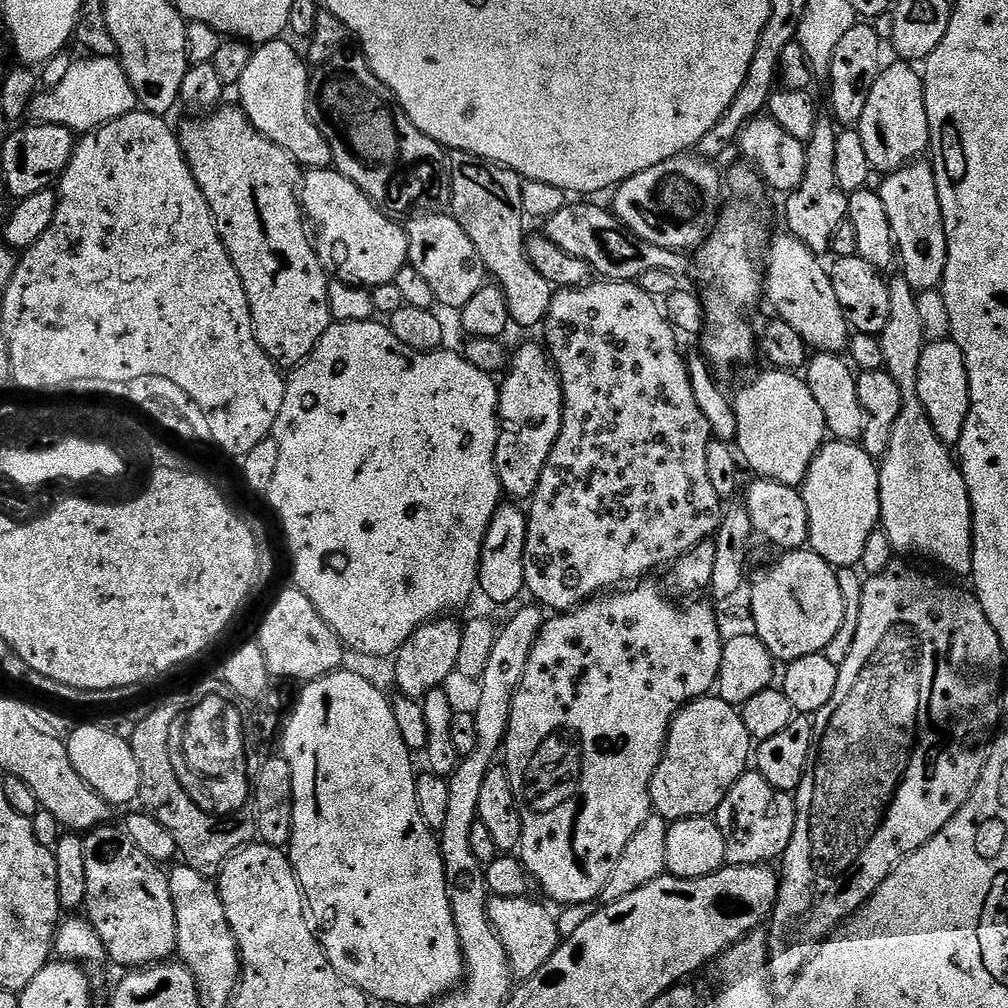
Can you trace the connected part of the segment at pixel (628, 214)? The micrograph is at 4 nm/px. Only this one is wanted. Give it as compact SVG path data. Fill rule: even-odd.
M698 154L658 162L658 166L634 174L615 189L611 211L631 235L654 242L654 246L666 246L682 253L695 250L708 239L718 219L722 172L716 167L713 161L704 160Z

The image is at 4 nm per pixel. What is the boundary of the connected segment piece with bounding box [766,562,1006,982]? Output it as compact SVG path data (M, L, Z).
M893 562L877 576L868 576L863 581L863 586L858 634L854 634L854 646L850 646L846 662L839 665L838 687L834 690L834 698L830 698L830 702L826 702L826 706L815 713L806 774L794 793L796 825L790 838L790 846L786 846L778 868L780 889L766 928L768 974L773 981L795 980L800 971L816 957L821 944L868 903L896 865L918 851L926 842L930 842L930 838L934 838L934 834L938 834L942 826L946 826L946 822L950 822L950 818L958 814L982 774L984 761L988 758L988 747L997 731L996 723L1000 720L1000 675L1004 672L1006 654L998 642L994 626L990 626L990 618L986 618L978 598L967 587L955 588L952 584L943 584L942 581L935 580L932 576L923 576L918 569L900 562Z

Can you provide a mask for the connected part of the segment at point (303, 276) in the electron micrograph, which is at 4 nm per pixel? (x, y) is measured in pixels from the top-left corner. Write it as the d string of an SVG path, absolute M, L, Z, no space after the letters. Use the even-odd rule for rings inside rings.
M221 106L203 118L192 118L189 120L192 120L189 124L179 125L178 135L180 145L184 151L186 162L190 166L190 170L194 174L194 178L198 182L198 186L202 190L206 202L210 206L212 217L216 219L218 234L222 238L222 242L226 246L226 250L238 270L238 278L242 278L242 282L244 283L246 298L248 299L248 305L252 311L252 325L256 331L258 342L262 346L264 353L281 369L295 369L308 359L309 354L318 346L322 334L326 334L326 330L334 322L332 319L332 311L330 310L330 302L328 301L330 276L329 273L324 271L324 265L320 263L320 258L316 254L313 241L310 239L309 229L306 227L306 217L298 195L298 189L302 183L302 169L289 152L282 150L282 146L270 142L270 138L266 138L262 135L250 122L250 118L244 113L244 109L239 106L233 106L233 108Z

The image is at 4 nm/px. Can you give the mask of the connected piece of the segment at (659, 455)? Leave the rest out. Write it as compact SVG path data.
M603 278L597 279L595 282L588 282L583 287L563 288L553 295L550 302L550 310L547 318L544 319L542 325L542 333L548 341L546 347L548 355L552 357L552 363L556 365L556 373L560 376L562 382L562 390L564 391L564 417L562 418L562 430L558 434L558 442L554 442L554 450L550 454L550 458L546 458L546 466L542 470L542 478L538 482L536 492L533 494L530 507L530 515L528 516L528 541L526 542L526 550L524 551L524 586L527 595L532 595L537 605L543 606L545 609L553 608L551 611L556 614L563 614L572 611L574 608L579 608L585 601L591 601L597 594L607 593L609 590L619 589L621 586L631 585L633 582L639 581L647 572L652 572L655 568L671 566L676 563L678 558L682 558L690 550L694 550L694 546L698 546L704 540L711 540L715 537L719 530L722 517L722 501L718 494L714 494L710 490L703 490L704 492L696 492L701 487L702 489L707 485L708 475L706 474L706 446L710 446L710 442L714 438L710 430L710 422L706 422L706 418L702 414L702 410L698 410L698 401L694 399L694 390L690 390L690 374L688 373L688 361L685 353L680 353L680 344L678 333L672 326L671 320L662 311L661 305L650 294L646 294L646 290L642 290L639 283L629 282L626 280L606 280Z

